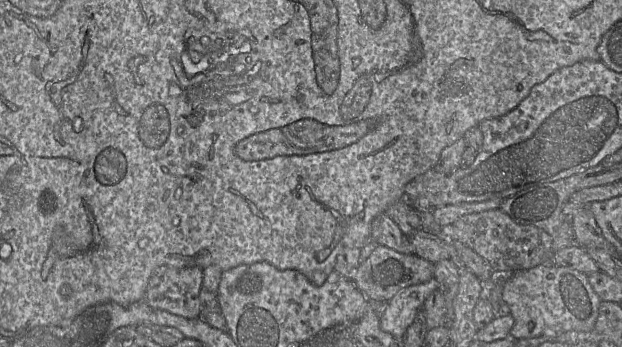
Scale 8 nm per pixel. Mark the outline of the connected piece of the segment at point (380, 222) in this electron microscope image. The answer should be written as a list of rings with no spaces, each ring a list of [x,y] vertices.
[[[386,213],[376,216],[370,229],[371,240],[405,254],[415,254],[414,247],[400,227]]]

